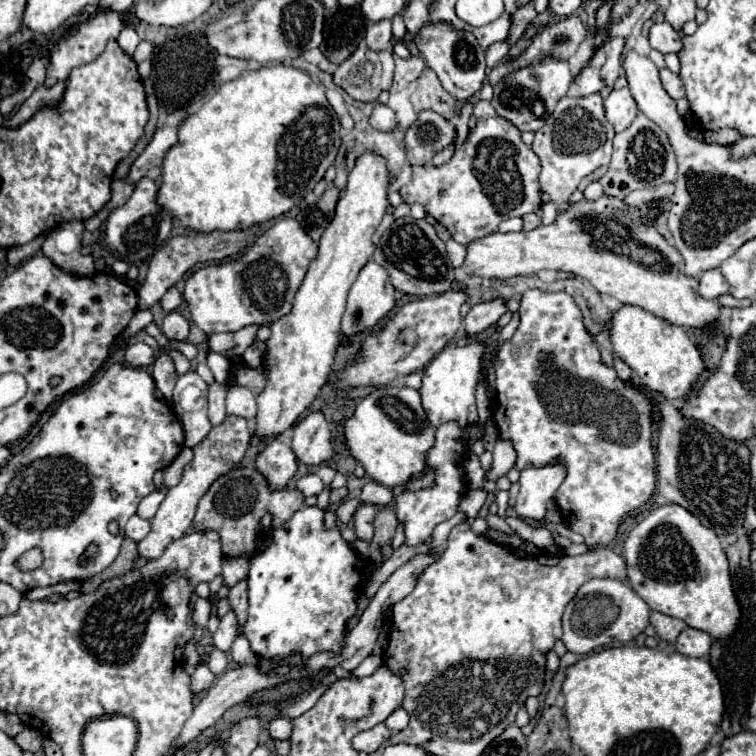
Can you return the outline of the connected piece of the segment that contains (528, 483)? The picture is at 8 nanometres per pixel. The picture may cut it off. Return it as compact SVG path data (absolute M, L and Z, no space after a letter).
M559 458L553 464L545 466L529 466L521 470L521 490L517 496L515 510L523 520L543 520L547 502L553 498L555 490L567 476L567 466Z

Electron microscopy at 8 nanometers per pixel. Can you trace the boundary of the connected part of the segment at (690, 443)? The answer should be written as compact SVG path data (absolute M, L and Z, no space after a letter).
M649 392L653 402L657 402L661 422L659 422L659 442L657 442L657 490L667 502L675 502L687 508L693 516L701 520L707 528L723 534L741 534L743 532L743 512L749 496L749 482L751 482L751 468L749 468L749 448L743 442L725 438L719 430L711 424L705 424L695 418L687 418L681 410L665 400L657 392Z

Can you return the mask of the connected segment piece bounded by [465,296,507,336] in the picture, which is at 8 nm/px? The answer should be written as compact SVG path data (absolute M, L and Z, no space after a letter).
M501 296L473 306L471 312L465 316L465 330L467 330L467 334L473 336L473 334L483 332L487 326L495 324L505 312L507 312L507 300L501 298Z

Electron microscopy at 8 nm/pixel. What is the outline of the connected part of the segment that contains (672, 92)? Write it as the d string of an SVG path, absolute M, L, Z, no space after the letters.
M661 68L659 70L661 74L661 82L663 82L663 88L667 90L667 94L673 98L673 100L679 100L685 96L685 88L683 88L683 82L677 74L673 74L669 68Z

